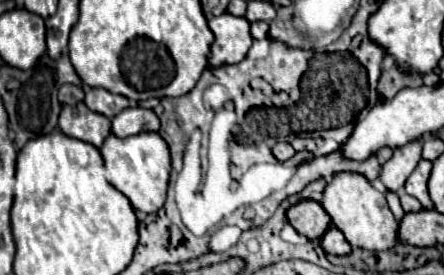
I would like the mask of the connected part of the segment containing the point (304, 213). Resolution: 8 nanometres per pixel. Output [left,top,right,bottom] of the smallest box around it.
[287,200,331,240]

